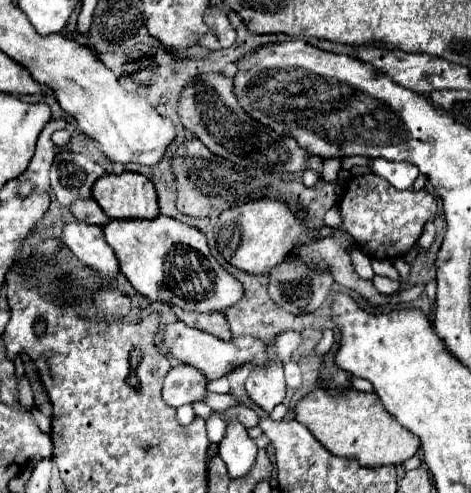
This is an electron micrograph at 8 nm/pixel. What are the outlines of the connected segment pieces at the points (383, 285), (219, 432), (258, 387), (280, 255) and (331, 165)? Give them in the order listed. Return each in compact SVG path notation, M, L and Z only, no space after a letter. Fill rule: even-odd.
M375 276L375 278L373 278L373 286L375 286L381 294L389 296L389 294L395 294L401 284L395 282L395 280L391 280L391 278L385 278L385 276Z
M211 414L211 418L207 418L207 432L209 432L209 440L213 444L219 444L219 440L225 434L225 422L217 414Z
M271 362L267 366L253 368L247 378L245 388L247 388L249 398L259 408L263 408L265 412L271 412L285 398L283 366L279 362Z
M257 200L257 202L247 202L243 206L225 210L217 224L215 224L215 238L217 238L217 248L219 254L235 268L249 272L249 274L269 274L271 268L275 268L277 264L281 264L285 260L285 256L289 254L291 246L303 236L303 226L299 224L299 220L291 214L291 210L287 208L287 204L283 204L281 200Z
M327 158L323 160L322 178L327 182L337 182L338 173L341 169L341 158Z

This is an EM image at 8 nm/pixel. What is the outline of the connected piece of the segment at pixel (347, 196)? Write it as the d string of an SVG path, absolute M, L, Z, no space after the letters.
M377 174L353 176L347 180L339 206L343 214L343 228L359 242L365 254L379 260L389 260L409 252L413 244L417 244L423 226L437 216L435 196L427 194L425 190L415 192L413 188L391 188L391 184Z

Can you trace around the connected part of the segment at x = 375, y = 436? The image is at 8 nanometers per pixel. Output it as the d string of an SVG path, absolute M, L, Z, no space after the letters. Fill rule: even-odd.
M313 390L295 406L295 420L311 430L311 434L331 452L343 458L353 458L359 466L399 466L419 450L419 438L403 428L381 404L377 394L357 390Z

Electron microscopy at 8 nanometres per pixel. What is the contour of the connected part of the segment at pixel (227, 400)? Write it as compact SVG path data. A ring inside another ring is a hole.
M210 392L204 400L204 403L210 406L210 408L215 412L224 411L236 404L236 402L235 397L229 393L216 394Z

